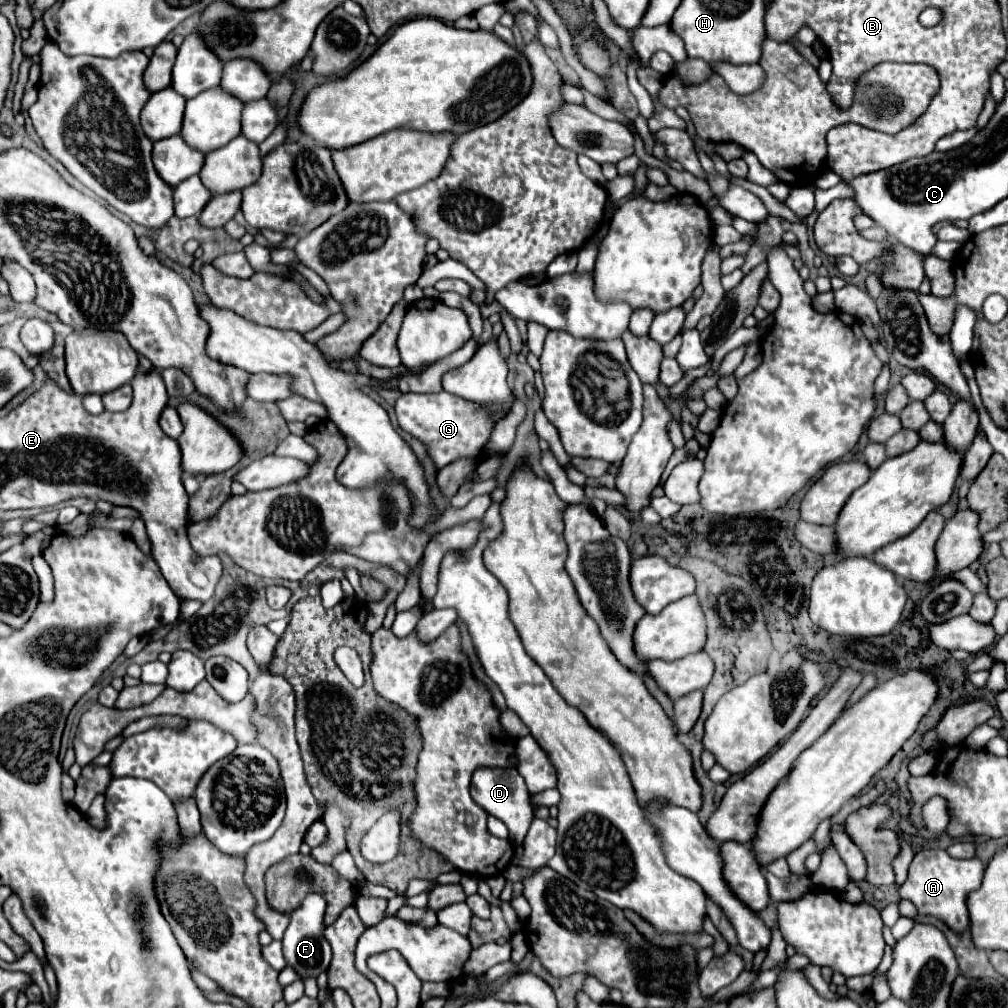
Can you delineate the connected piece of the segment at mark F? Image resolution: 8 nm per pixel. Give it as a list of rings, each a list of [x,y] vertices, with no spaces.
[[[311,893],[309,897],[305,897],[301,907],[291,913],[291,921],[283,937],[283,957],[287,961],[287,967],[295,969],[301,979],[319,977],[329,967],[331,961],[331,947],[323,937],[323,911],[325,899],[317,893]]]

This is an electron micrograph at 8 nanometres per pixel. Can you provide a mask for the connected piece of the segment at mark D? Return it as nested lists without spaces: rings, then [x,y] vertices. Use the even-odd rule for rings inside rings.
[[[489,767],[475,769],[471,779],[471,797],[489,815],[499,817],[507,825],[513,843],[523,843],[523,837],[533,819],[533,807],[529,805],[529,791],[517,769],[489,769]]]

